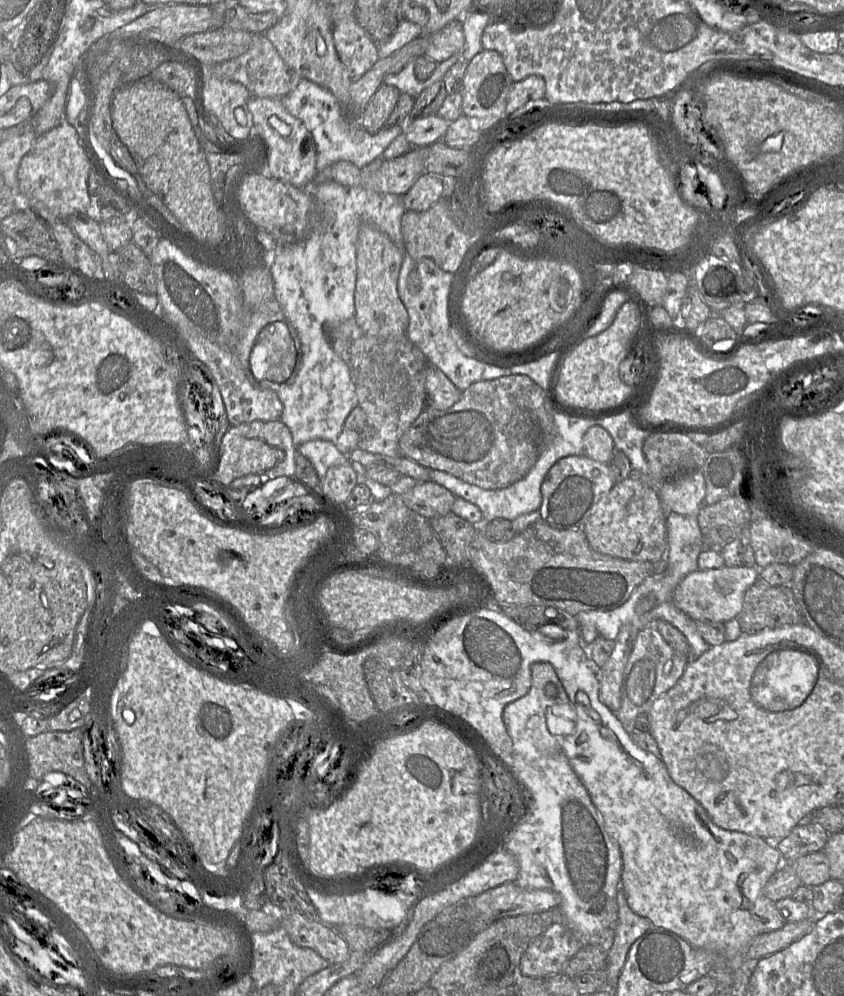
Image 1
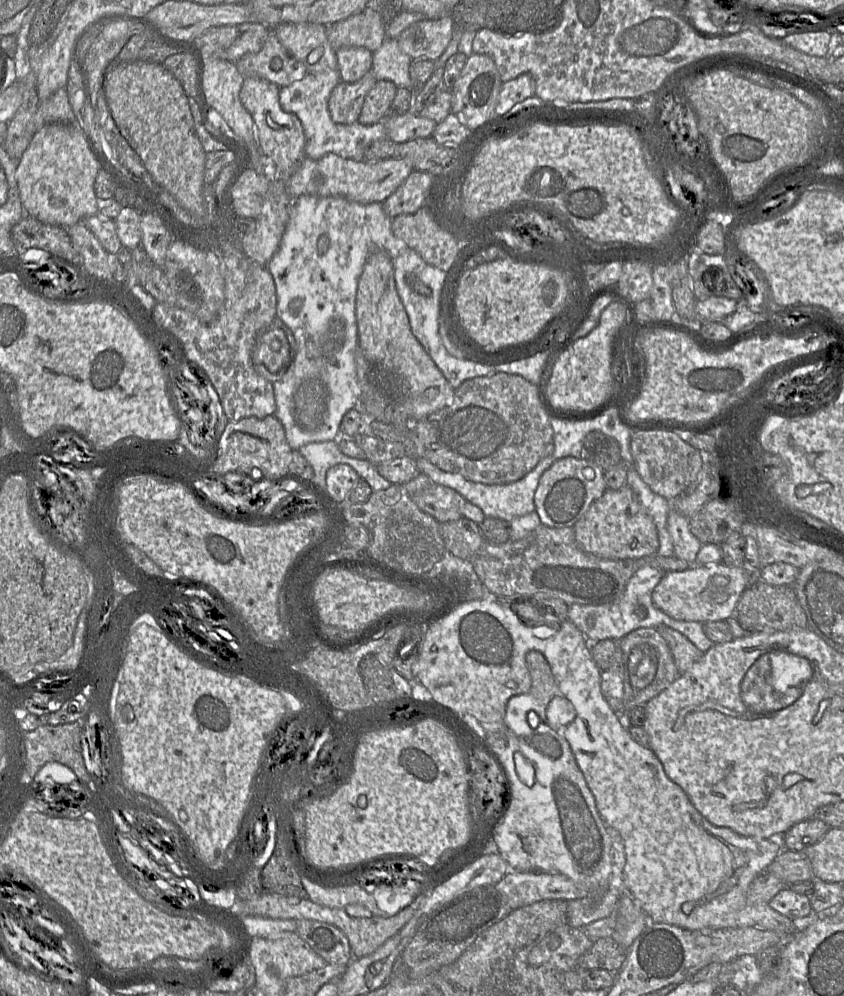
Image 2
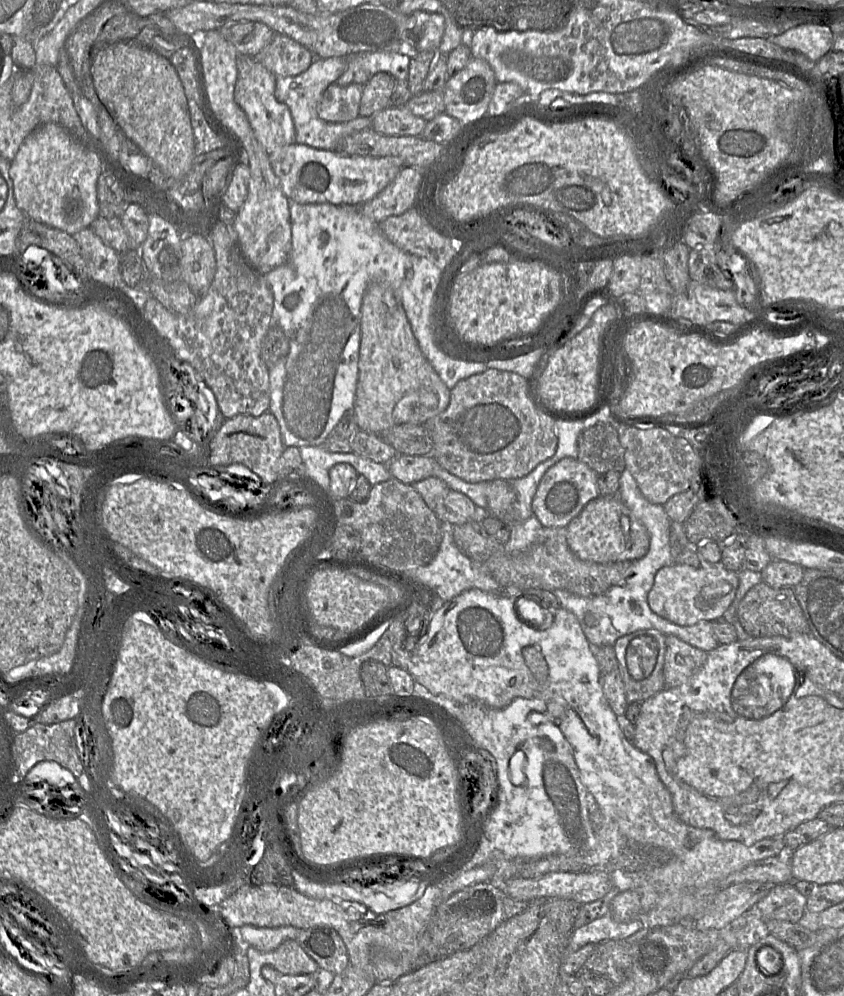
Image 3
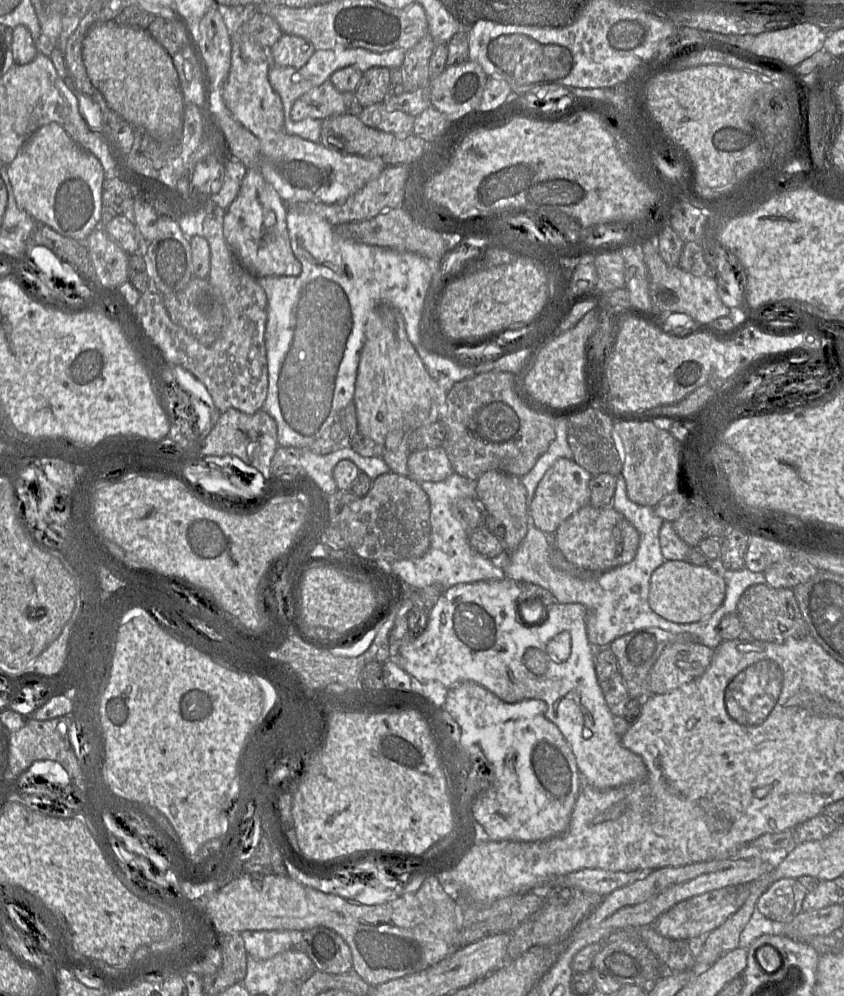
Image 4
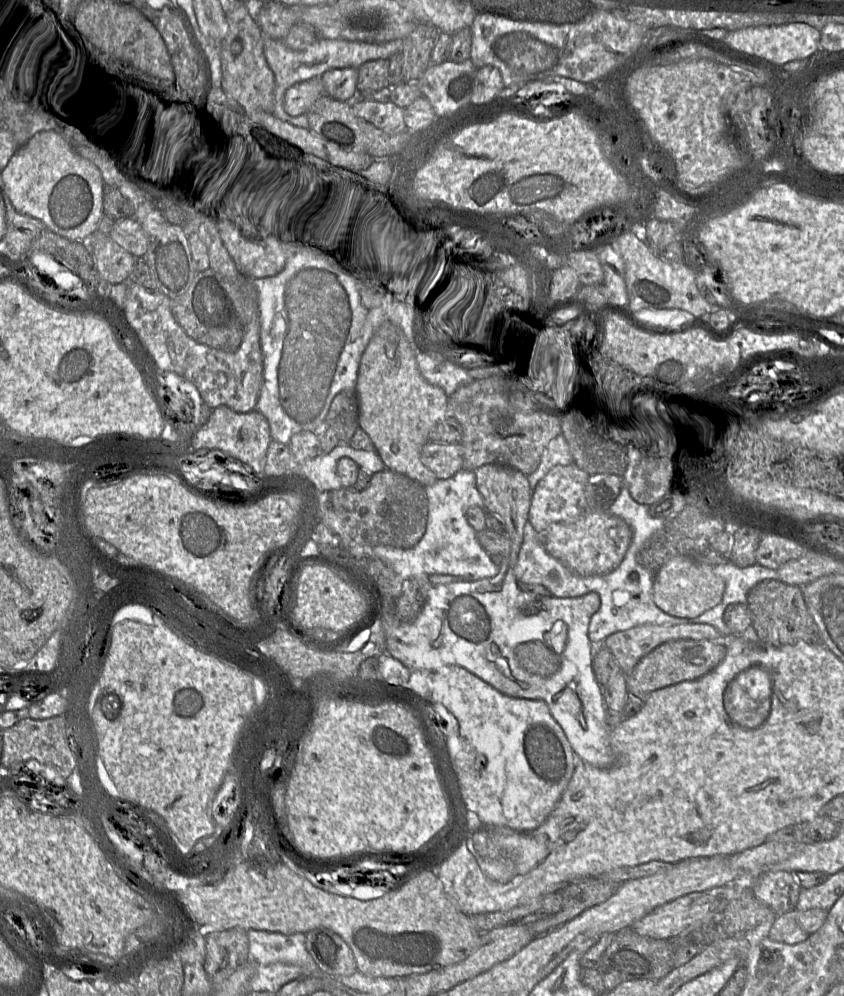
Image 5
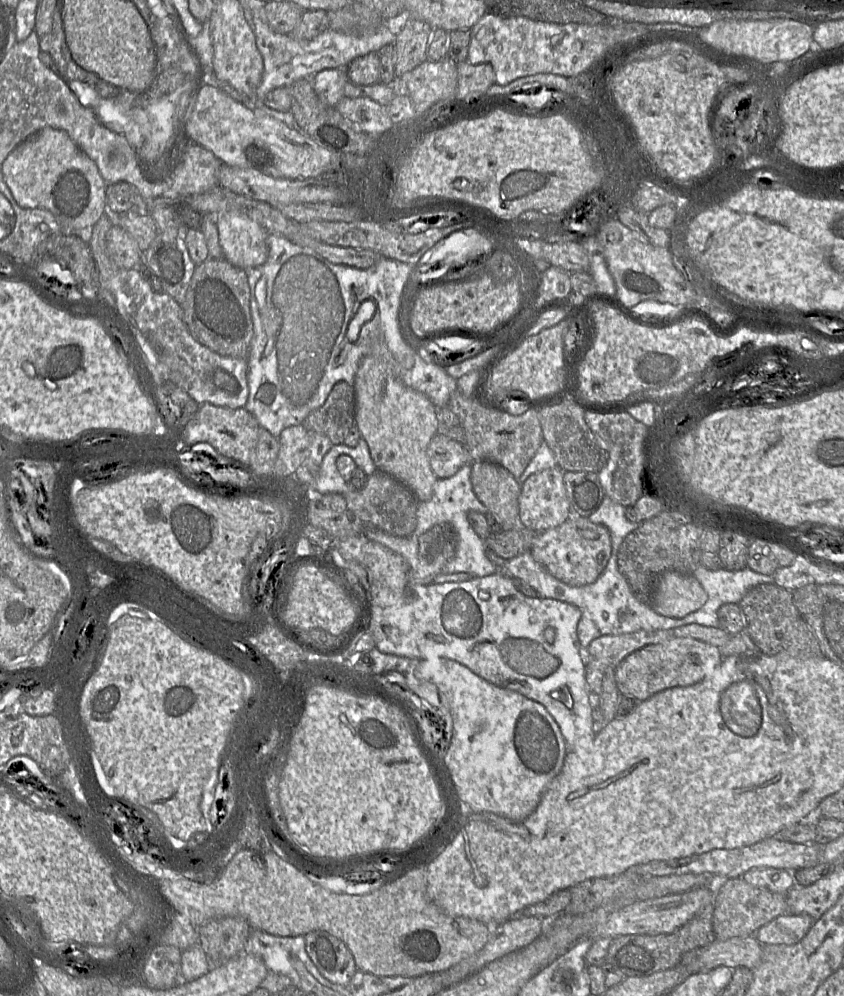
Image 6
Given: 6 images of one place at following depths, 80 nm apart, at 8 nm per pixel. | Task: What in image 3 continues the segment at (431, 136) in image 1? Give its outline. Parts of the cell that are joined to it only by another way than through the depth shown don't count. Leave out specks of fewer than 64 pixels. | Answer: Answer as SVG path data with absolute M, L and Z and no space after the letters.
M389 106L371 117L371 128L387 136L421 136L426 124L406 107Z

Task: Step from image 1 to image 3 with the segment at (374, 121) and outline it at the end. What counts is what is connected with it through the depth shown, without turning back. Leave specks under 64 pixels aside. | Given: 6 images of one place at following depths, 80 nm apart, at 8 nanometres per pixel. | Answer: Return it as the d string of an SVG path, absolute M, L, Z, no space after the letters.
M380 72L372 75L363 87L359 115L371 118L389 107L395 81L388 73Z

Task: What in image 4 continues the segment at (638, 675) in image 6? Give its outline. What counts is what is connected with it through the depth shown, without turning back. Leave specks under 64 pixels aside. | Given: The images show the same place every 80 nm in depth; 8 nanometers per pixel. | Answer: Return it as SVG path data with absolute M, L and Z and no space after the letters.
M699 642L669 644L649 672L651 694L667 693L698 678L709 667L713 655L713 649Z

